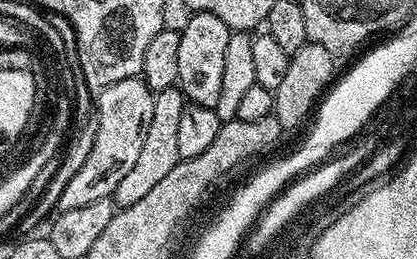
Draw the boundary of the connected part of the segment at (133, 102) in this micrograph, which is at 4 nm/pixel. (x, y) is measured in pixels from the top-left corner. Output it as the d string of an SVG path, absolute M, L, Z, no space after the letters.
M140 77L116 81L116 85L103 87L96 95L96 137L84 165L68 181L64 188L64 199L58 205L68 209L80 209L92 201L109 199L116 185L132 169L133 163L140 158L140 148L148 133L148 124L152 121L152 101L155 92Z

